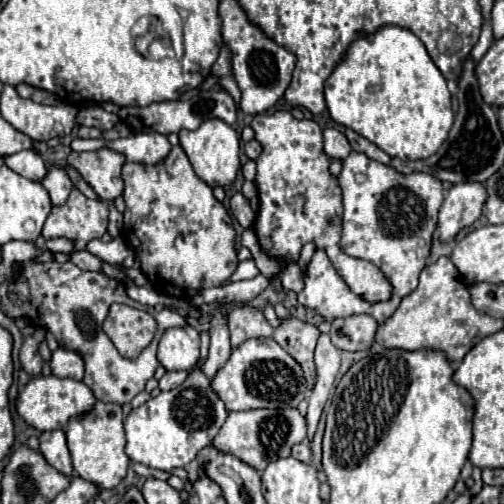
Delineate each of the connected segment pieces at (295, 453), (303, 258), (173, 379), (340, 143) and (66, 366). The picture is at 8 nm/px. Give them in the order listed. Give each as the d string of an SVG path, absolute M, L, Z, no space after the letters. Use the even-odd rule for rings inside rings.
M298 443L294 449L292 449L292 457L302 461L302 463L310 463L312 459L312 449L308 443Z
M313 242L306 243L303 246L300 252L299 260L297 261L302 271L305 271L306 267L308 266L308 263L310 262L315 249L316 248Z
M166 371L166 375L160 379L160 389L170 391L170 389L182 385L186 377L188 377L186 371Z
M332 127L324 129L324 153L328 155L330 161L346 159L350 155L350 151L352 151L352 147L344 133L340 133L338 129L332 129Z
M58 347L52 353L50 367L52 367L52 375L56 375L56 377L70 377L70 379L78 379L78 381L84 377L82 357L78 353L62 349L62 347Z

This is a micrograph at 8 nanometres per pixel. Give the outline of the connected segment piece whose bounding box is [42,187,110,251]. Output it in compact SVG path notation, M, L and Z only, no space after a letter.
M74 187L64 205L54 205L44 229L44 239L64 237L74 241L74 251L84 251L88 241L100 239L108 229L108 205L100 199L88 199Z

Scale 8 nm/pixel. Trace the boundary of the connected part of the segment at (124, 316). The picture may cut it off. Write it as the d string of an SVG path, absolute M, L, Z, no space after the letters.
M112 305L104 323L106 335L112 339L116 349L130 359L150 345L156 328L152 315L127 305Z

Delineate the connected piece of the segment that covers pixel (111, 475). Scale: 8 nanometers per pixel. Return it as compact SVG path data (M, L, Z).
M98 401L94 409L86 417L82 417L82 421L70 421L70 425L66 425L64 429L76 475L82 477L84 481L94 483L98 491L114 489L126 477L130 459L124 453L126 437L122 429L122 419L124 415L118 403Z

